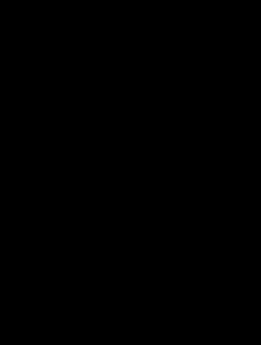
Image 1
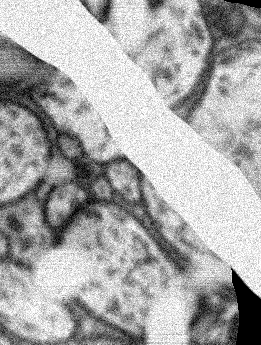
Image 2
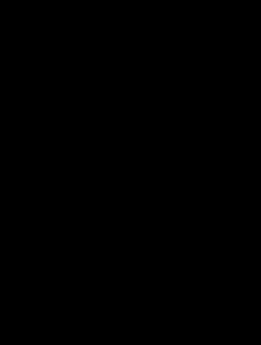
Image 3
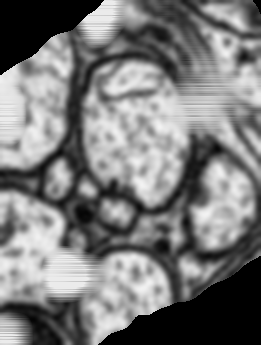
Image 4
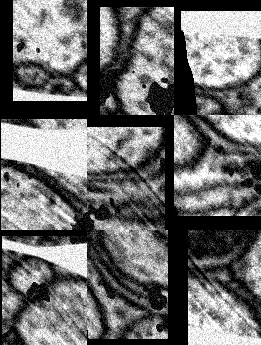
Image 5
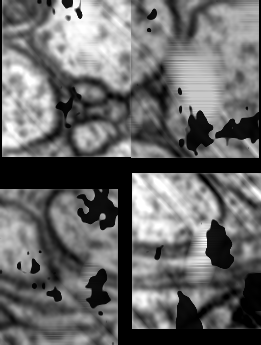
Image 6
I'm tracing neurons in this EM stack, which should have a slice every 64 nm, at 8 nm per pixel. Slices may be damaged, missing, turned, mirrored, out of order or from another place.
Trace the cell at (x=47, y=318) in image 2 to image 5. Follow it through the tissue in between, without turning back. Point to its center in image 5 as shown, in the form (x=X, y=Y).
(x=148, y=258)

